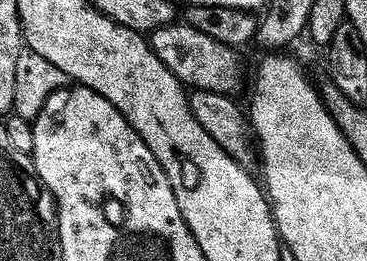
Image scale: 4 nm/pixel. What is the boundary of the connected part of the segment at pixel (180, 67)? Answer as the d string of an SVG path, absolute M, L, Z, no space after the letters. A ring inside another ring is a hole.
M177 21L171 27L151 32L150 42L158 61L162 61L162 65L166 65L166 69L170 69L185 88L228 95L240 79L240 59L236 56L239 54L222 45L222 41L214 41L214 37L206 37L206 33L198 33L198 29L189 27L187 22Z

